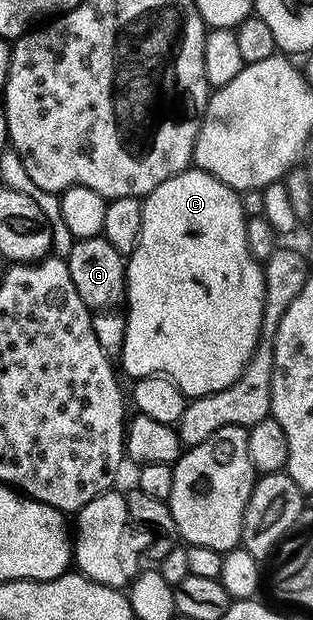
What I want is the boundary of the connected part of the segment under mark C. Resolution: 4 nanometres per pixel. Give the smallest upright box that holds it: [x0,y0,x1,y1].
[119,166,265,398]

